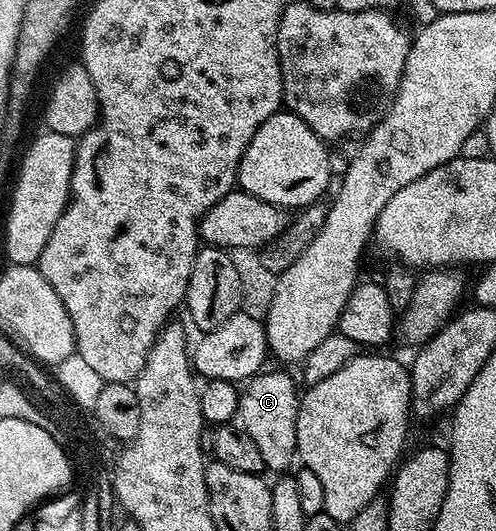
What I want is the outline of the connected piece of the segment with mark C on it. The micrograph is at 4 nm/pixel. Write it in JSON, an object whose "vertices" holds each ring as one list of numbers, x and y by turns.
{"vertices":[[271,368,265,369,263,372,254,375,253,378,248,379,247,382,243,383,242,389,240,390,240,413,238,415,239,425,244,427,244,431,254,439,254,445,258,447,258,452,262,456,262,460,264,461,265,467,269,471,271,470,280,470,276,472,284,472,288,465,293,461,294,463,297,461,298,455,296,452,296,425,298,424,298,412,300,411,300,399,301,395,296,394,296,382,291,378,288,374,283,374,280,370,271,370]]}

